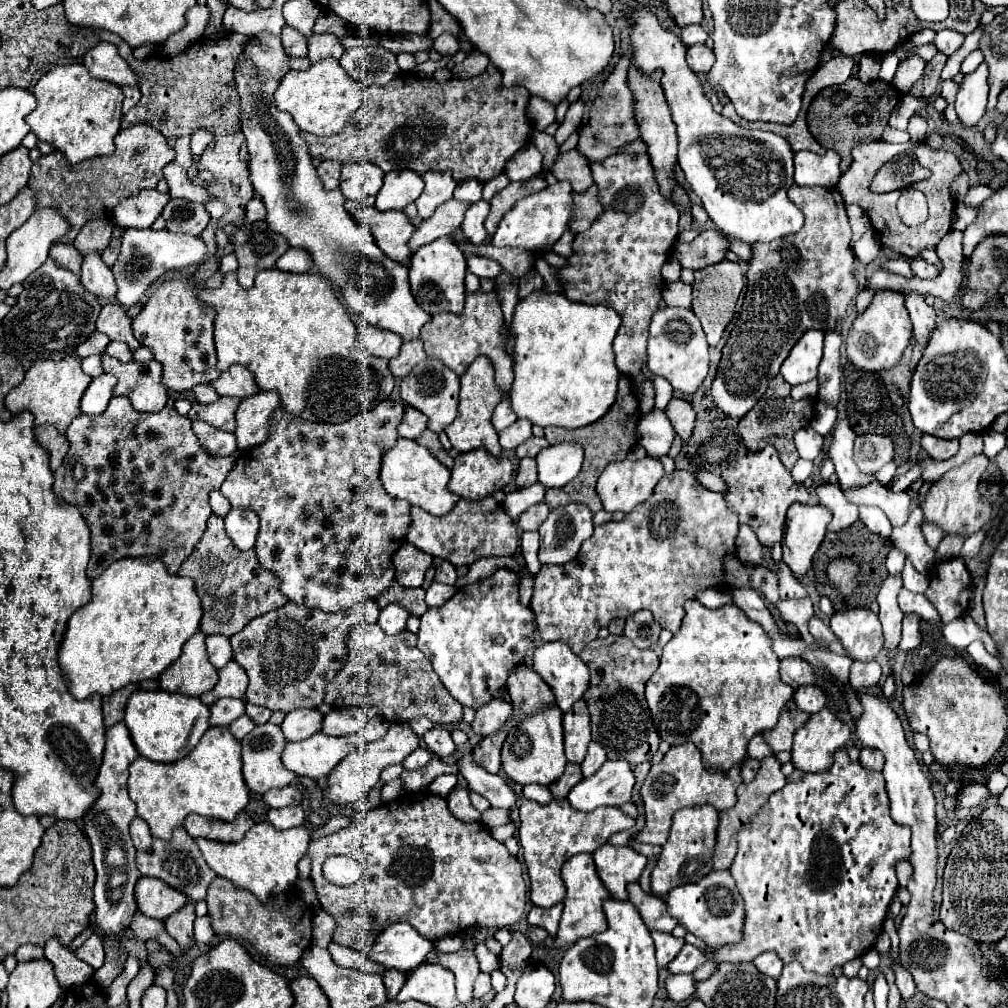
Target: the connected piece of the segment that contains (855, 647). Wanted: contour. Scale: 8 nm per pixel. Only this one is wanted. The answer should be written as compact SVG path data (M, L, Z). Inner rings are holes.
M867 607L835 611L829 627L855 661L873 661L883 647L879 617Z

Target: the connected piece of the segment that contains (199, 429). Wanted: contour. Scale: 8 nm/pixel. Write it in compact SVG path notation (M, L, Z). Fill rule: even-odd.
M195 419L193 421L193 433L197 435L199 443L215 457L227 457L231 453L237 451L237 443L235 443L235 435L215 429L211 425L207 425L205 421Z

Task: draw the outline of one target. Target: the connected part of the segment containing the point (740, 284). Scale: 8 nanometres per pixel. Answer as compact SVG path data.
M721 261L717 265L705 267L695 271L695 283L693 283L693 313L703 325L703 331L707 335L709 347L715 347L719 339L723 337L725 327L731 323L737 307L737 299L745 287L745 273L739 263L731 261Z

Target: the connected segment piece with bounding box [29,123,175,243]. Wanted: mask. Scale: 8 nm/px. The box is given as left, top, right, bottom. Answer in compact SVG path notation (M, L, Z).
M137 123L117 133L117 151L111 157L93 157L77 165L63 161L59 151L43 155L33 163L29 187L37 191L37 207L53 205L59 207L71 225L71 231L61 239L63 243L73 243L79 227L93 217L109 217L109 211L117 201L139 193L141 189L155 189L163 179L163 167L173 161L175 151L167 145L167 139L149 123Z

